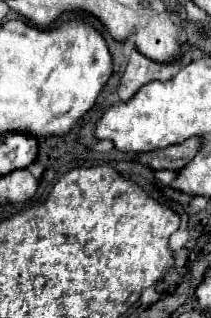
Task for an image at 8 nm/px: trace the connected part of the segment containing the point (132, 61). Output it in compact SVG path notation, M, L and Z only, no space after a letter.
M188 49L178 61L174 63L168 63L168 65L160 65L160 63L154 63L150 59L142 59L142 55L138 51L132 51L130 57L128 57L128 65L126 65L126 71L122 75L122 81L120 81L120 87L118 87L118 97L122 101L128 101L130 97L134 97L134 93L158 79L158 81L168 81L172 75L176 75L184 65L188 65L192 61L192 51Z

